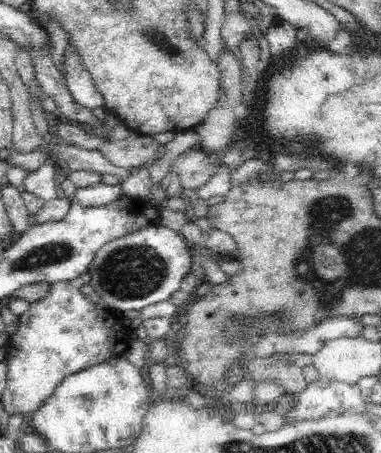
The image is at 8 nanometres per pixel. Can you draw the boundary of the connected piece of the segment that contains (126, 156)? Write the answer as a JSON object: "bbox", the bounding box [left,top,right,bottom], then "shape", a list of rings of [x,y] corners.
{"bbox":[99,133,162,169],"shape":[[[132,133],[122,140],[105,142],[99,151],[110,163],[119,168],[136,169],[158,159],[162,148],[162,144],[154,141],[150,136]]]}

